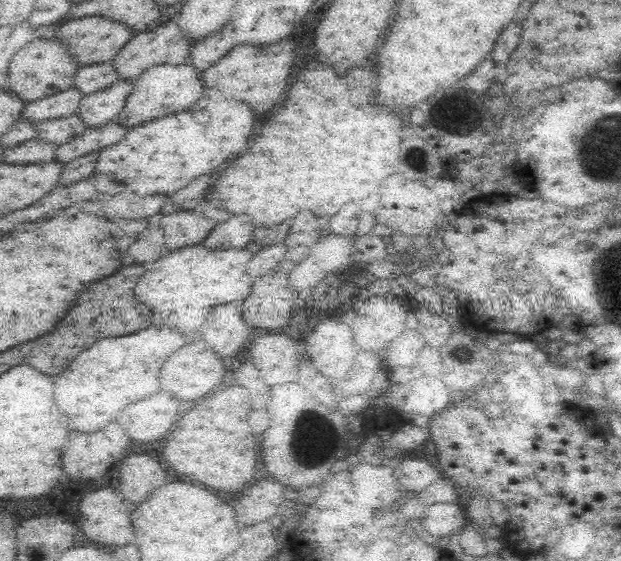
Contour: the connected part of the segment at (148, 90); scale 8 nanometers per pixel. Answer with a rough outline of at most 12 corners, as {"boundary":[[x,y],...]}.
{"boundary":[[194,65],[149,67],[116,120],[182,111],[204,95]]}

